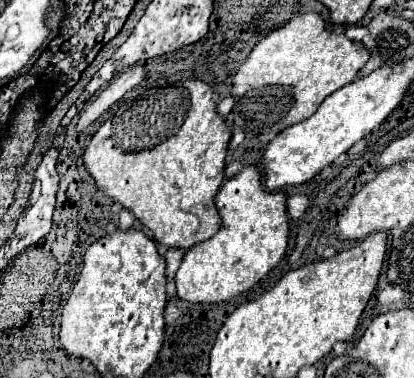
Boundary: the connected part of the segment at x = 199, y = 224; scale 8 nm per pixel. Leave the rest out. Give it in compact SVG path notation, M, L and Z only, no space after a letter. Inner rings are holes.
M184 80L180 88L188 92L188 116L184 116L184 124L168 136L168 140L160 140L156 148L144 148L144 152L120 152L116 144L112 144L112 116L100 126L100 130L92 136L86 152L84 164L96 184L120 202L124 208L132 210L136 218L154 234L154 240L164 246L190 248L202 240L208 240L220 228L220 214L214 204L216 190L222 186L226 178L226 154L230 148L232 130L228 122L216 112L216 102L212 100L212 88L202 80Z

